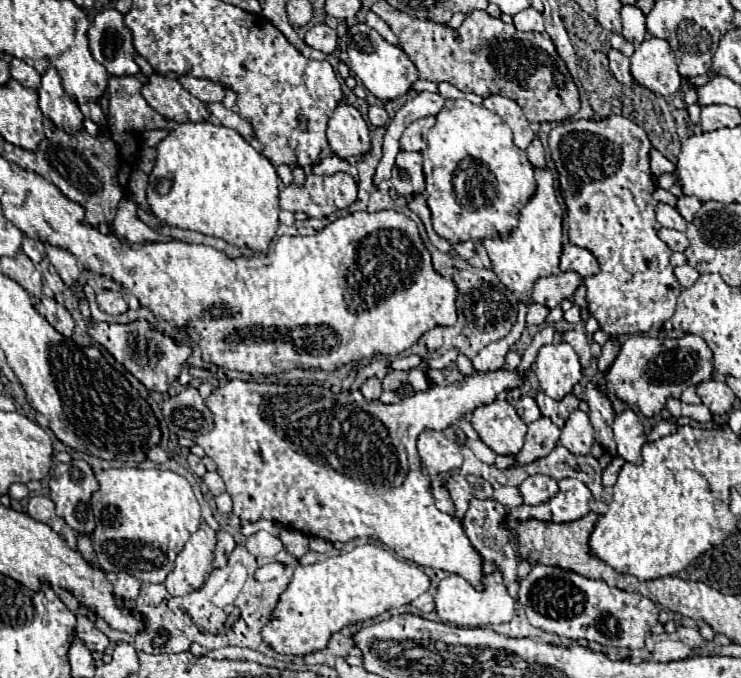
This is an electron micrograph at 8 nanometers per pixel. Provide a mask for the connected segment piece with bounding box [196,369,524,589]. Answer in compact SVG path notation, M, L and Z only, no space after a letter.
M498 369L488 373L474 371L472 375L466 375L462 383L430 387L424 393L414 393L398 403L384 405L380 401L364 399L360 391L336 395L318 385L266 385L232 379L226 385L216 387L206 399L206 407L214 413L214 429L200 435L196 443L216 463L218 475L226 483L226 493L234 503L232 513L242 521L270 519L288 529L302 531L308 537L322 537L330 543L348 543L356 537L372 537L388 545L402 559L422 567L462 575L474 587L482 589L482 557L468 541L462 523L436 509L430 491L430 477L422 473L416 441L422 431L444 431L460 417L472 413L484 403L492 403L496 395L518 387L522 381L524 375L516 369Z

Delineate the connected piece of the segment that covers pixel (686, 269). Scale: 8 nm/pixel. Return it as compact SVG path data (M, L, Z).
M682 265L682 267L674 269L674 275L676 275L676 279L678 279L678 283L682 287L690 287L690 285L694 285L694 281L698 279L700 273L694 267L690 267L690 265Z

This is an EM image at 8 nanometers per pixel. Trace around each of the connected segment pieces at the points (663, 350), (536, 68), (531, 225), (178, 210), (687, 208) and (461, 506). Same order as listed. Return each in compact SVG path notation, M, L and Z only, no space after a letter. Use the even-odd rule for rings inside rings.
M688 333L678 339L634 335L620 345L620 353L612 363L610 371L606 373L606 385L610 393L614 385L614 393L622 401L626 401L632 407L638 405L642 415L652 417L664 409L668 397L678 399L686 387L708 381L712 373L712 351L700 335Z
M376 1L372 11L386 21L400 39L404 53L418 67L420 79L436 83L448 81L460 91L476 93L480 97L494 93L504 95L516 101L532 123L564 121L574 117L580 109L578 89L546 33L518 31L514 25L490 17L486 11L472 11L458 29L420 21L408 13L394 11L384 1Z
M536 167L536 193L530 197L526 207L518 213L518 225L508 233L508 239L484 239L484 247L492 259L492 269L498 279L510 287L522 301L528 301L532 285L538 277L560 273L562 253L562 207L557 201L554 177L550 169ZM518 275L518 279L510 279Z
M210 121L176 123L168 137L156 147L158 159L148 175L148 203L152 213L170 227L200 231L220 237L232 245L248 245L254 251L268 251L268 245L278 229L278 185L280 177L258 149L254 149L238 131Z
M682 195L682 197L678 199L676 209L678 209L678 211L680 211L680 215L690 223L690 221L692 221L692 217L694 217L694 213L700 209L700 205L702 205L702 201L700 201L700 199L690 197L690 195Z
M452 473L446 487L448 487L448 491L450 491L452 499L454 499L454 505L456 505L456 517L462 519L462 515L466 513L468 501L472 497L472 487L468 485L468 481L464 479L462 473Z

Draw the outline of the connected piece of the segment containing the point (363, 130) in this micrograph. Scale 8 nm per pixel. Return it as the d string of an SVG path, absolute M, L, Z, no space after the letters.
M346 99L338 103L328 121L328 143L332 151L346 159L352 155L362 155L370 149L370 131L360 111Z

